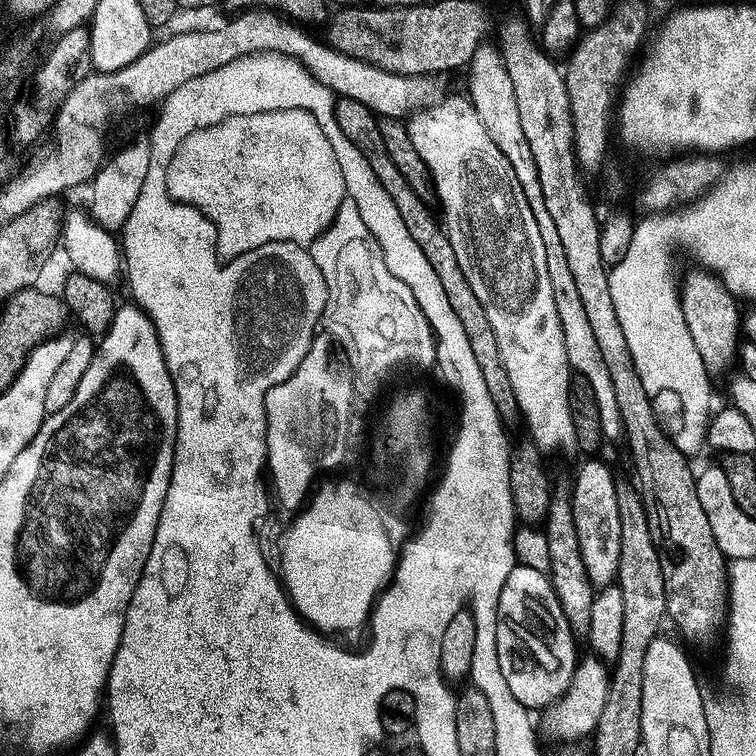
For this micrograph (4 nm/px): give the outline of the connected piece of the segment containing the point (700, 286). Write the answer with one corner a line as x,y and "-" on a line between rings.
704,270
699,271
690,273
682,280
684,317
694,338
694,346
698,346
698,354
702,354
709,369
716,370
726,367
731,360
733,363
742,347
741,305
737,297
729,294
727,287
717,277

